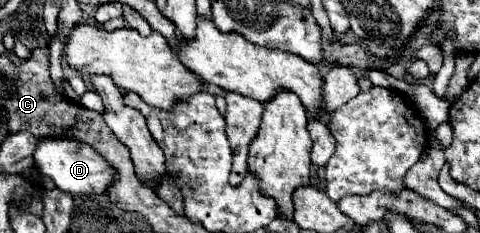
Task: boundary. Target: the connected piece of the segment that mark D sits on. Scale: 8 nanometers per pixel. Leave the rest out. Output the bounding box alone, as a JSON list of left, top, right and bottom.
[33,138,115,194]

